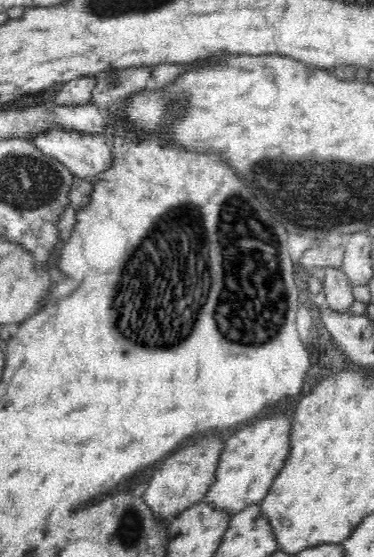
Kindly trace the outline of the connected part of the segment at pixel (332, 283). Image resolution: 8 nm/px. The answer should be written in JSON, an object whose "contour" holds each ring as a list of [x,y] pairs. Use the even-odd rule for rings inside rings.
{"contour":[[[325,267],[323,282],[327,305],[337,313],[351,313],[351,305],[355,301],[351,293],[352,284],[344,270],[335,267]]]}

